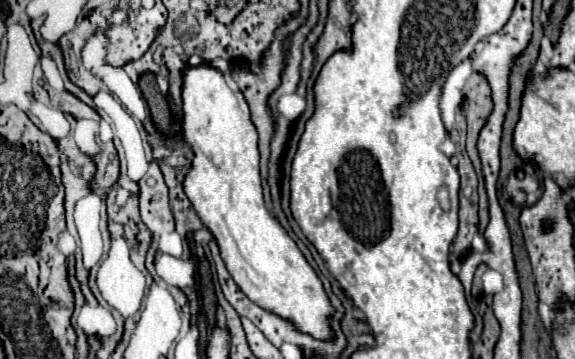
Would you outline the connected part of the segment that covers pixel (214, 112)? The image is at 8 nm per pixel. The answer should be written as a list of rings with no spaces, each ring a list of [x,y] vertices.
[[[206,62],[198,66],[182,68],[182,136],[190,146],[192,160],[184,176],[184,192],[192,202],[202,224],[212,232],[220,246],[220,256],[238,284],[238,288],[258,306],[284,316],[294,322],[296,328],[316,338],[332,338],[328,318],[332,306],[324,294],[322,282],[318,280],[312,266],[306,262],[294,240],[278,224],[278,220],[266,210],[262,200],[260,170],[258,170],[258,132],[250,118],[248,104],[240,90],[232,90],[226,84],[224,74]]]

